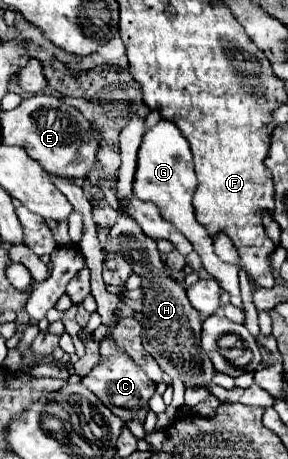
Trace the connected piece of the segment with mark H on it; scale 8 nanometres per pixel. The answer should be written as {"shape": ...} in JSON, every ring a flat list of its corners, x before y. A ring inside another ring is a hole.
{"shape":[[118,207,116,213,118,213,116,227,108,231,104,251,122,255,132,265,134,273,138,273,144,279,142,281,144,287,142,345,158,361,164,373,168,373,172,379,182,379,188,387,200,387,212,379,210,359,208,355,204,355,204,349,200,347,200,331,202,331,200,313,188,303,186,289,164,273,156,239,144,235,144,231,140,231,140,225,132,223,130,219,132,215,126,213,124,207]]}

